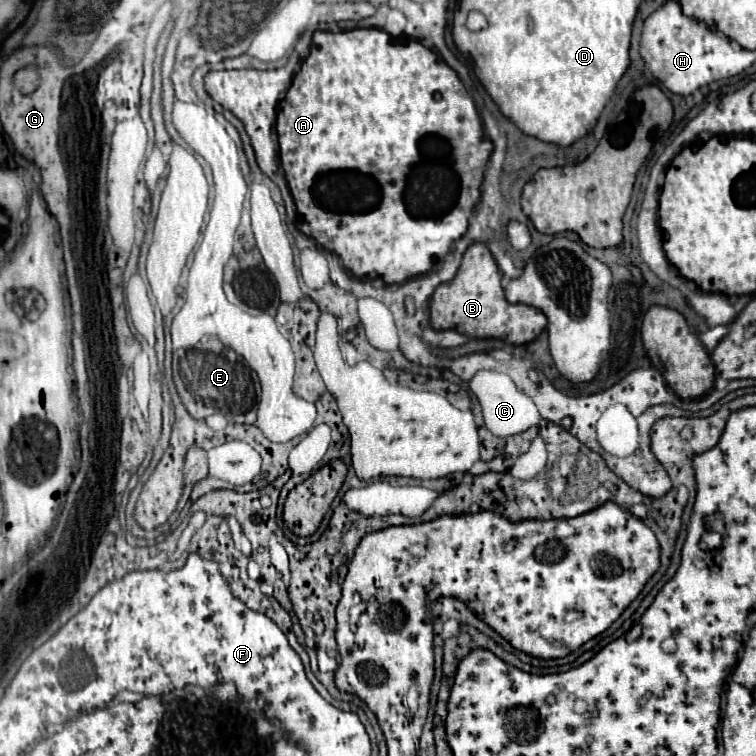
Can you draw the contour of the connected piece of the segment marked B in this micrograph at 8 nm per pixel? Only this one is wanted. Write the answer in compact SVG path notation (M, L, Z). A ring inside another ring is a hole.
M472 243L462 257L456 277L436 287L430 299L430 325L434 329L454 329L478 339L506 339L512 345L534 341L548 323L544 313L524 303L508 303L500 279L502 275L488 247L484 243Z

